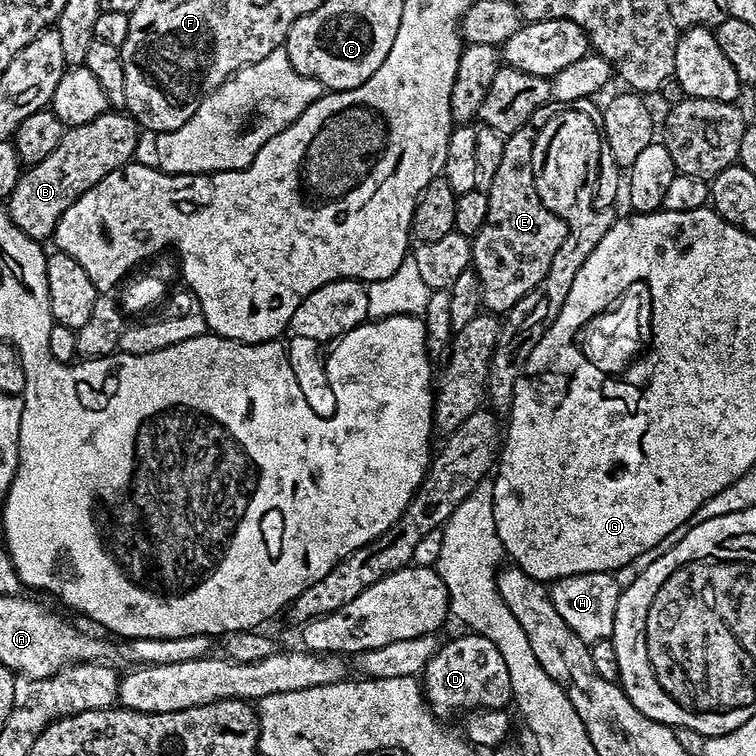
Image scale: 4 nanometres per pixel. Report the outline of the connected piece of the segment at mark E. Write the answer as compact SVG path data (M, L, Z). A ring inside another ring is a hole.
M556 102L543 104L518 130L506 137L502 150L502 163L494 174L487 192L490 210L482 230L478 230L472 241L472 262L477 278L480 279L480 302L489 313L507 314L550 270L554 253L566 238L568 225L556 217L539 201L531 168L531 152L534 150L537 129L544 127L547 120L561 112Z

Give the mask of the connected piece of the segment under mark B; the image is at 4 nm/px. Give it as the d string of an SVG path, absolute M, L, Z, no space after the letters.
M109 110L82 126L68 128L62 134L62 142L58 142L58 146L54 146L54 151L46 158L42 158L42 162L31 165L21 175L14 190L6 197L6 207L14 226L22 229L30 238L41 242L47 241L47 236L49 239L55 233L62 214L66 214L66 210L70 210L70 206L74 206L74 202L78 198L82 198L82 194L86 194L86 190L90 190L98 182L102 182L102 178L106 178L106 174L118 170L123 164L127 164L133 159L134 146L138 142L141 131L140 125L133 116L129 116L124 110Z

